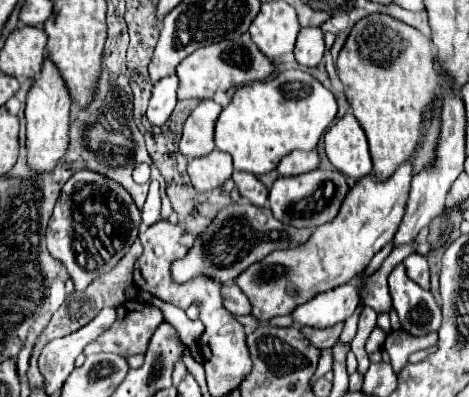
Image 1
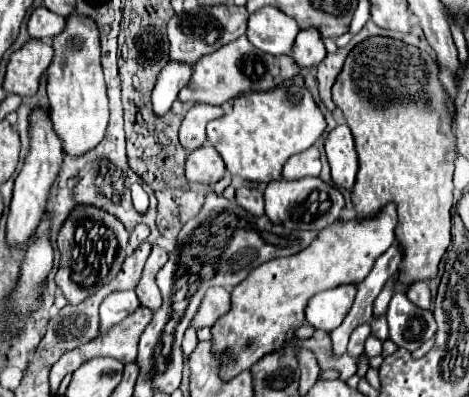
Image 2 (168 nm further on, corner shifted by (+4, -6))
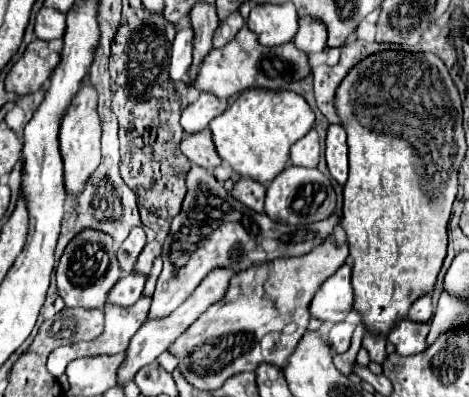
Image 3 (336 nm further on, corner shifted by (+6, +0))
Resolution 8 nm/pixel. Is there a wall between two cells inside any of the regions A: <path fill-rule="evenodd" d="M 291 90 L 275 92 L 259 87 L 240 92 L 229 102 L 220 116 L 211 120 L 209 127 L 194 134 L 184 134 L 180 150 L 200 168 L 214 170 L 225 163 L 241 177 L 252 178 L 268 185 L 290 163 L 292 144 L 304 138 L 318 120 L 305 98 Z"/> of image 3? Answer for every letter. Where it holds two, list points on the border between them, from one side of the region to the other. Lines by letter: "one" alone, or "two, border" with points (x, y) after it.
A: two, border (209, 127), (214, 148), (222, 162)

